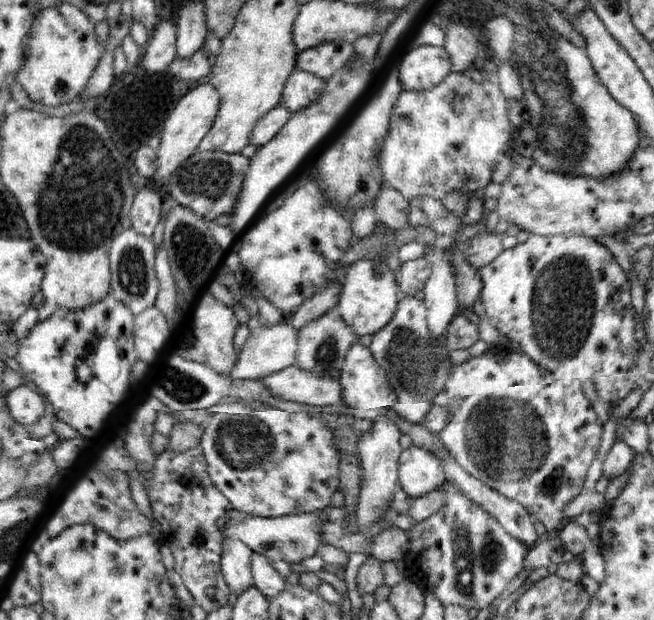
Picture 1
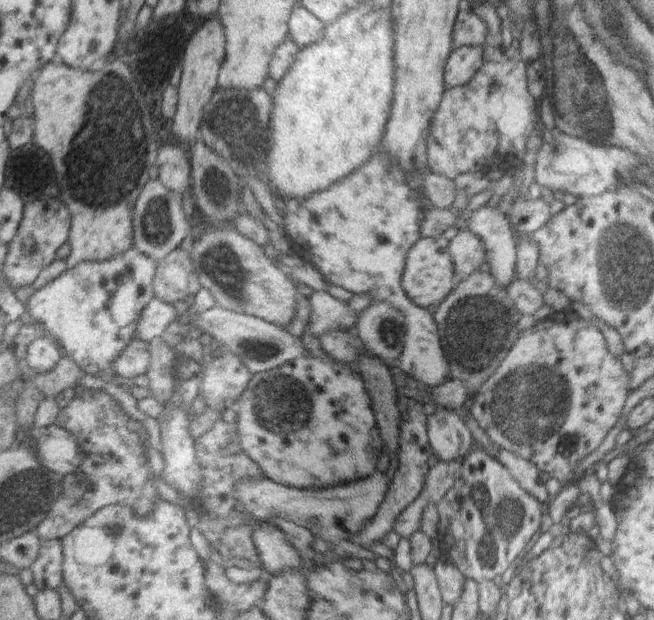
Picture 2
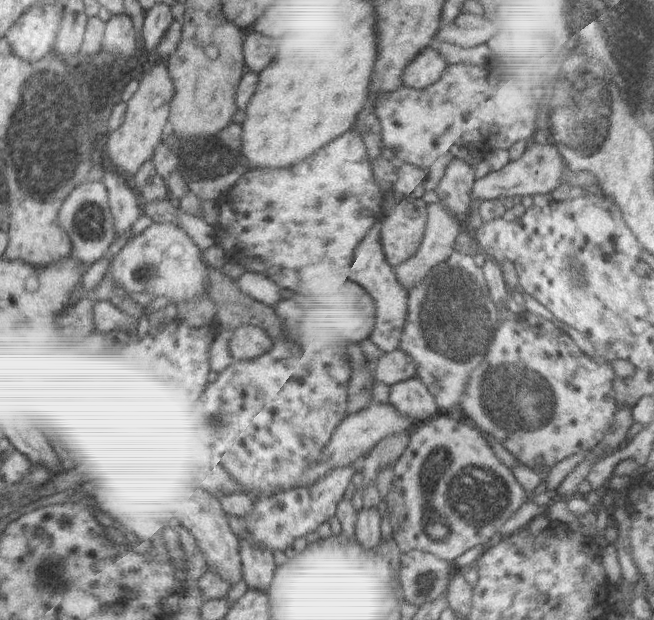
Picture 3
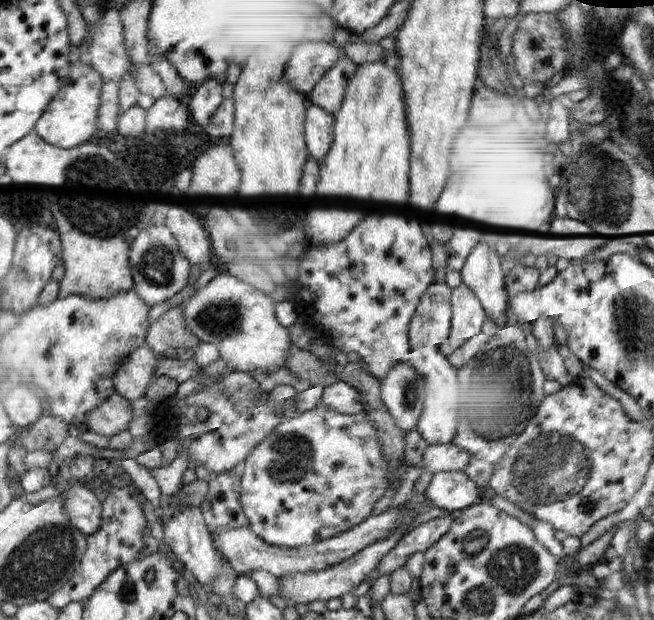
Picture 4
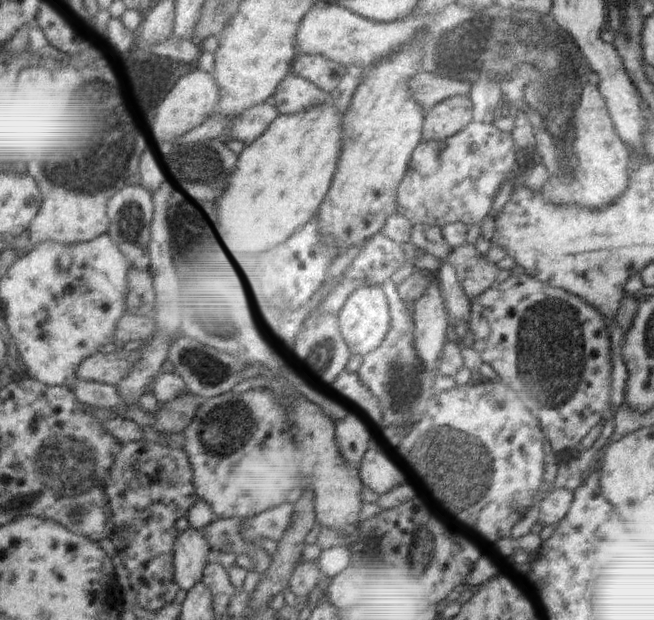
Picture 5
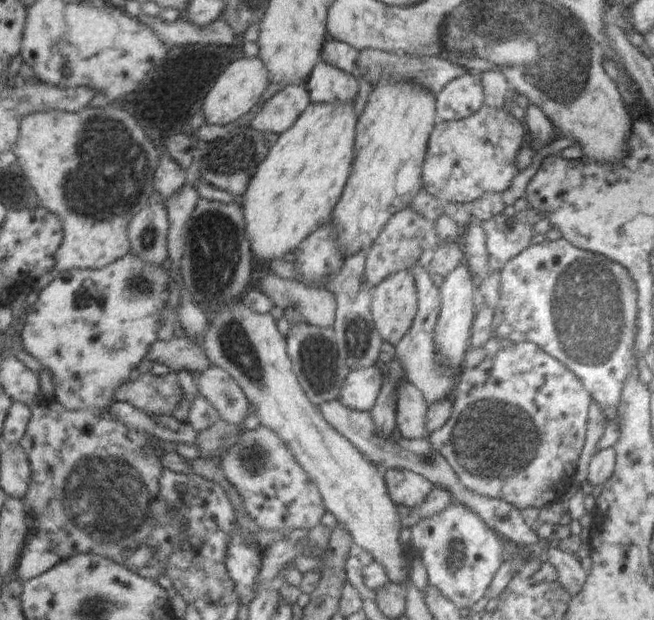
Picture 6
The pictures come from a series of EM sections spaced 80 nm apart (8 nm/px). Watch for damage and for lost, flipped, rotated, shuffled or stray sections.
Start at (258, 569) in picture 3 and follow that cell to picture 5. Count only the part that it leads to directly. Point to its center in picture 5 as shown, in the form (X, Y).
(191, 555)

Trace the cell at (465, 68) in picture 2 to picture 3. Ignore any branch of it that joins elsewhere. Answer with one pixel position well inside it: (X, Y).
(432, 65)

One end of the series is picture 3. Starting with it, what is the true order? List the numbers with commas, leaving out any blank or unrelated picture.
3, 4, 2, 1, 5, 6

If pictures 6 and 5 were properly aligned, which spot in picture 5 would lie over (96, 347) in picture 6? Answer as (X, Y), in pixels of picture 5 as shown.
(70, 323)

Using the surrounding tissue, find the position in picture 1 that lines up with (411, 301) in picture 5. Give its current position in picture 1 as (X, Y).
(417, 283)

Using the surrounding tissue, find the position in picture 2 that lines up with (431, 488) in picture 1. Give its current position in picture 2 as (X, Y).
(456, 455)

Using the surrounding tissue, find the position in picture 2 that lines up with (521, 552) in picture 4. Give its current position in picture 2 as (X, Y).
(515, 498)

